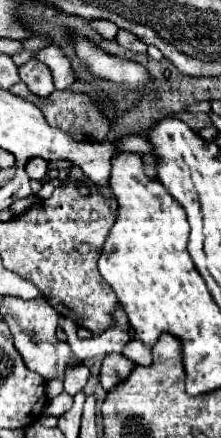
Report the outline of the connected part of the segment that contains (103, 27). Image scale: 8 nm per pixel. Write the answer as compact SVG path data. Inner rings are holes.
M102 19L90 21L90 27L96 29L104 39L114 39L114 37L116 37L116 31L118 31L118 27L114 27L114 23L110 23L110 21L102 21Z

